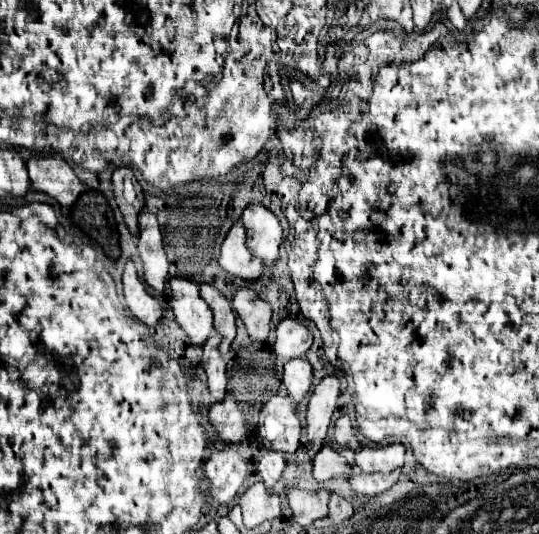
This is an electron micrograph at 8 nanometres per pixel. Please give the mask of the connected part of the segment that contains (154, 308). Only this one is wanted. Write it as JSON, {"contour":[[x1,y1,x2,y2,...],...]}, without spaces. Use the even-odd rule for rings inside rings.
{"contour":[[129,261,125,265,125,273,123,273,123,293,125,293,125,301,127,301,127,307,131,309,131,313,141,323,155,327,163,315,161,301,145,289,143,281,137,275,137,267,135,269,129,267]]}

